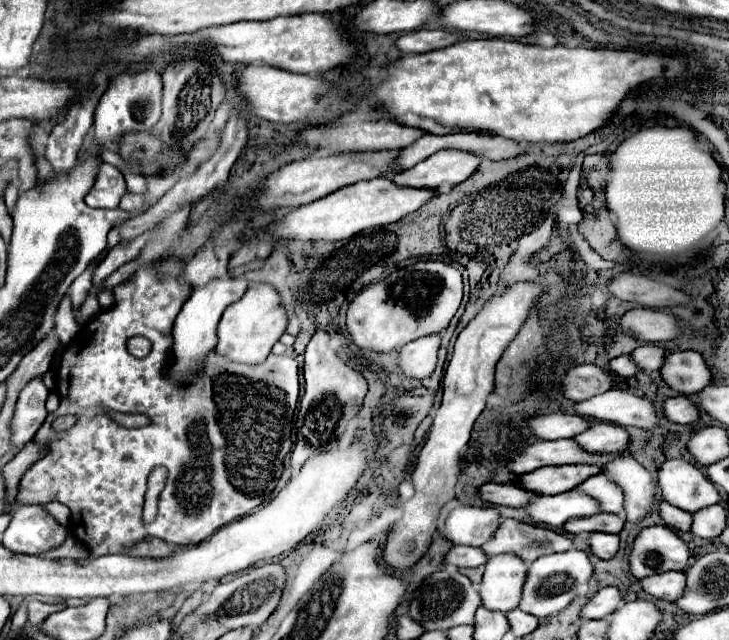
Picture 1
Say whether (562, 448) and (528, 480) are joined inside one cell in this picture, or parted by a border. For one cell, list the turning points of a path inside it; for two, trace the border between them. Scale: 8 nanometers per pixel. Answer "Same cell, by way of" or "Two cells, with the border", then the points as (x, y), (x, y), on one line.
Two cells, with the border (519, 475), (536, 471), (539, 467), (543, 468), (551, 465), (586, 463), (602, 466)

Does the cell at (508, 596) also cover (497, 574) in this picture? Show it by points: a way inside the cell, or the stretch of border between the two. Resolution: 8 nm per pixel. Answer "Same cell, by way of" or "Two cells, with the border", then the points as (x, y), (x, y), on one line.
Same cell, by way of (504, 585)

